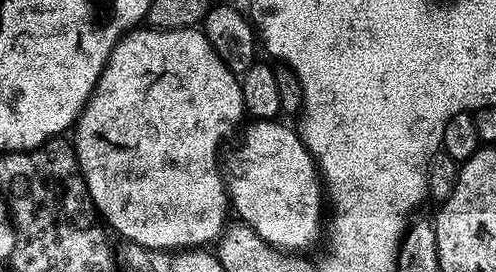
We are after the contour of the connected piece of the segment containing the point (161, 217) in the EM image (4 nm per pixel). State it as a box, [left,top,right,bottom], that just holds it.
[74,27,246,253]

